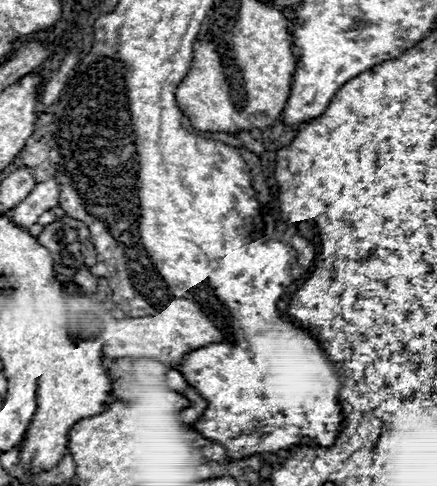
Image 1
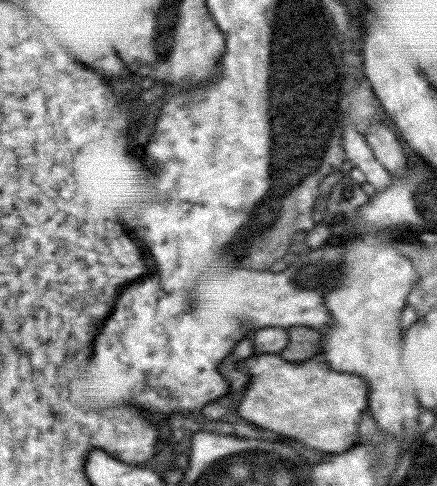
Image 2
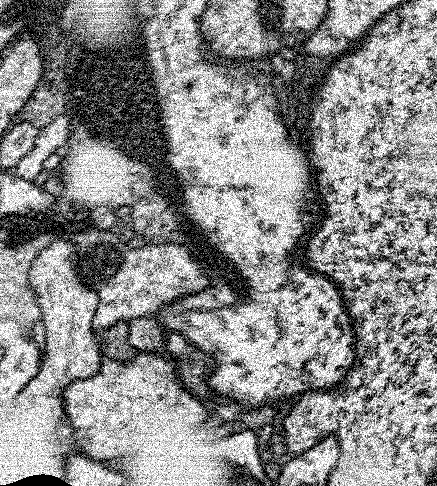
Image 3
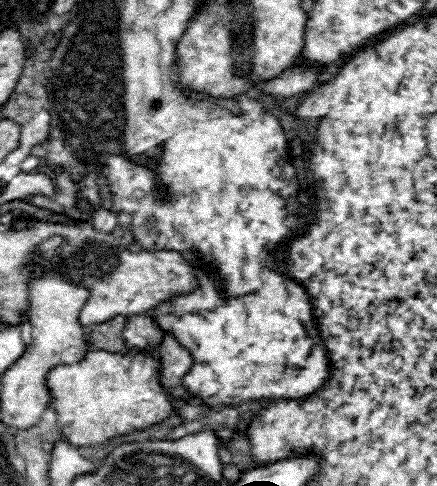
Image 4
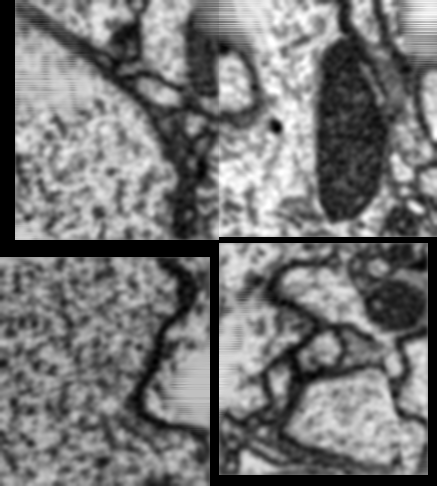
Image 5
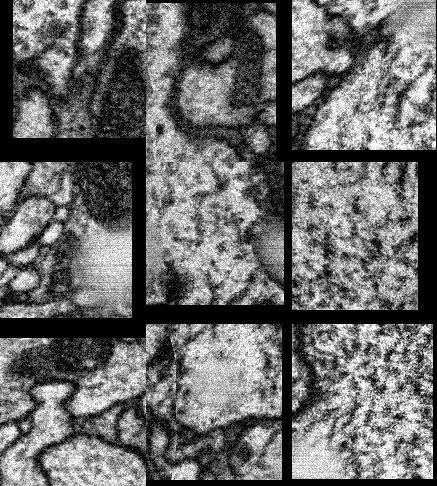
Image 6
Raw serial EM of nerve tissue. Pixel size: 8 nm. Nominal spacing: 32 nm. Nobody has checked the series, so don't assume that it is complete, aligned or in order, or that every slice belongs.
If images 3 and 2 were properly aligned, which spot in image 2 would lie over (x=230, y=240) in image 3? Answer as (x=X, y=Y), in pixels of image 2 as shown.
(x=201, y=255)

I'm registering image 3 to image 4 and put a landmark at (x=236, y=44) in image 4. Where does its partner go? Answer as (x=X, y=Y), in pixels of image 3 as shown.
(x=264, y=5)

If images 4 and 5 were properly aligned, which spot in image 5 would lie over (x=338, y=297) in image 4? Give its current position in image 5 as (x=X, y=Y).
(x=134, y=333)

